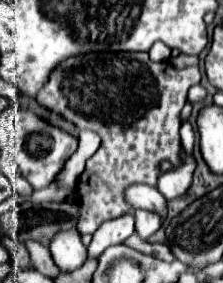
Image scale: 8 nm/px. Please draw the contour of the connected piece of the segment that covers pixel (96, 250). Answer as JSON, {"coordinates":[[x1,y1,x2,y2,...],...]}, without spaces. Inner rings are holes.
{"coordinates":[[132,215,110,219,96,229,92,243,88,245,88,255,96,259,102,255,102,251,106,247,116,245,116,243,124,243,132,233,134,233,134,217]]}

